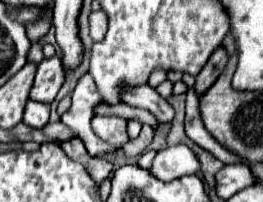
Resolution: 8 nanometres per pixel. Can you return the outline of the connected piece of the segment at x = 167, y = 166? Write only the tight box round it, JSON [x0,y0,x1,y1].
[150,146,200,182]

